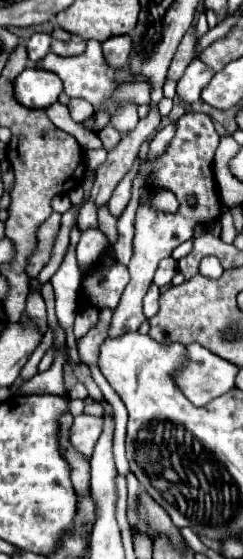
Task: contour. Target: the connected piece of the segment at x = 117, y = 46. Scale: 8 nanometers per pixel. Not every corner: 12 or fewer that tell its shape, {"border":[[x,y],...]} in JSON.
{"border":[[130,36],[102,42],[104,56],[120,70],[132,50]]}

